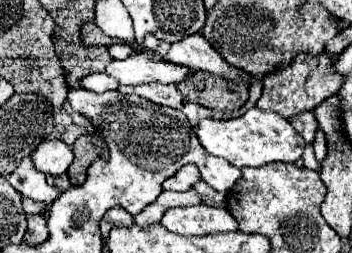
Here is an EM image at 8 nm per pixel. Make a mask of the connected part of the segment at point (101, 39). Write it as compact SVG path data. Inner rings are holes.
M87 22L81 32L83 32L83 42L89 46L111 46L111 44L115 44L115 40L109 38L107 34L103 34L101 28L95 26L95 22Z

